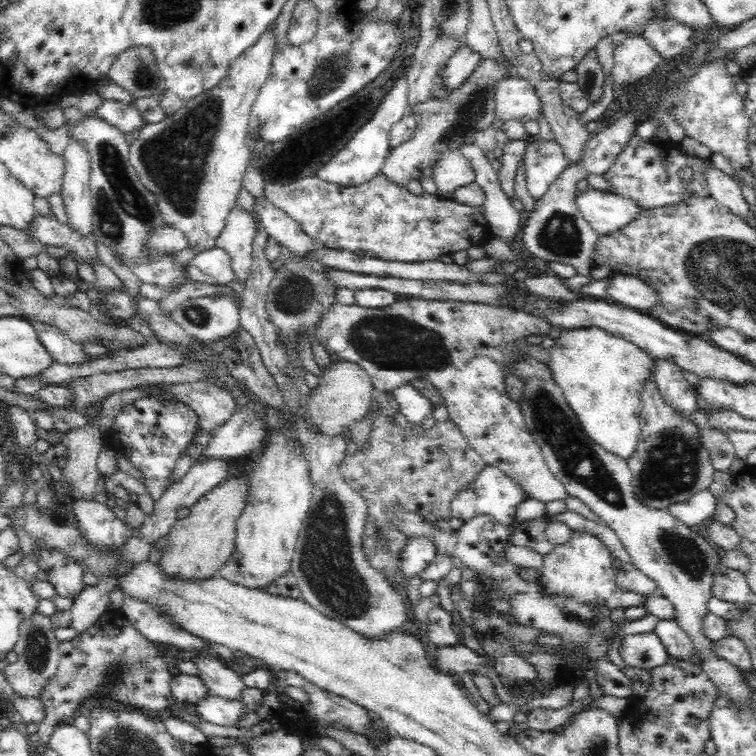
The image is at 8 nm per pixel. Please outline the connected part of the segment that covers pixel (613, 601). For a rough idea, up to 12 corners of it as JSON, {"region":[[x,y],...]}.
{"region":[[592,532],[543,556],[550,592],[595,606],[645,606],[612,583],[613,558]]}

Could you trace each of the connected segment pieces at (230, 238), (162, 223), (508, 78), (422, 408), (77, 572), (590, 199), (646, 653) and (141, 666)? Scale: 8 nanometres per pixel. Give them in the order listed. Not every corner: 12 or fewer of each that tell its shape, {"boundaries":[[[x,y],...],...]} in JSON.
{"boundaries":[[[228,213],[215,246],[230,257],[232,280],[244,284],[252,264],[254,221]],[[92,113],[66,124],[88,155],[93,234],[140,282],[190,282],[169,226],[130,164],[126,132]],[[518,74],[494,84],[496,116],[536,119],[541,100]],[[406,383],[393,392],[400,413],[417,427],[433,405]],[[41,552],[40,568],[58,595],[75,599],[85,572],[71,555]],[[588,188],[577,195],[599,238],[646,210],[637,200]],[[654,631],[626,634],[625,666],[653,669],[669,659]],[[109,609],[58,646],[37,731],[89,695],[171,708],[154,644]]]}

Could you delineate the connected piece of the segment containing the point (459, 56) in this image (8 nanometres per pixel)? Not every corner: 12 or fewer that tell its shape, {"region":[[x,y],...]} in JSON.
{"region":[[470,45],[454,50],[444,82],[455,91],[475,72],[482,55]]}

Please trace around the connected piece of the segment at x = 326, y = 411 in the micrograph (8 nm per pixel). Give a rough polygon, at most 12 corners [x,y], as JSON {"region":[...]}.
{"region":[[334,358],[307,413],[330,436],[371,410],[376,388],[356,362]]}

